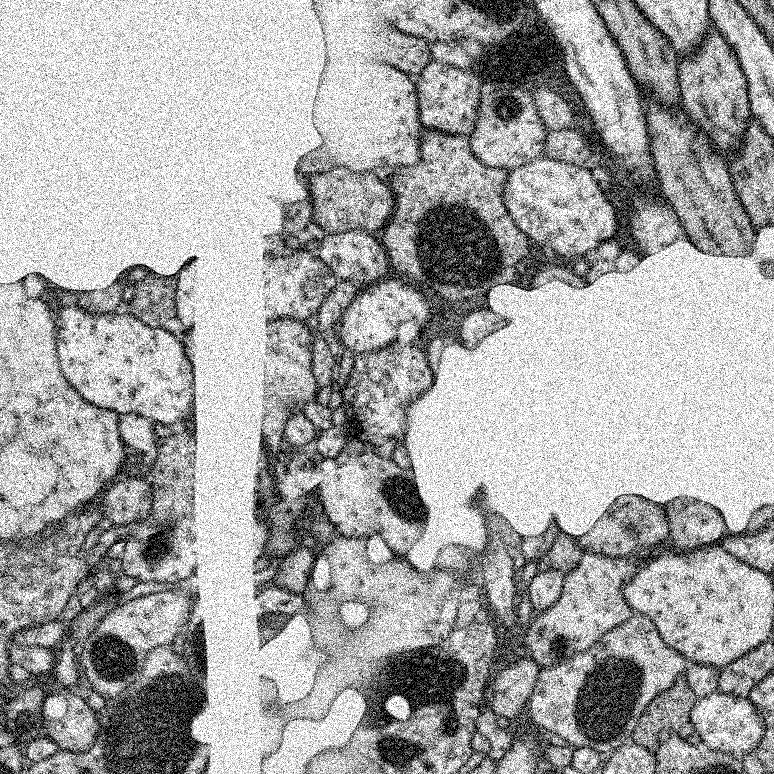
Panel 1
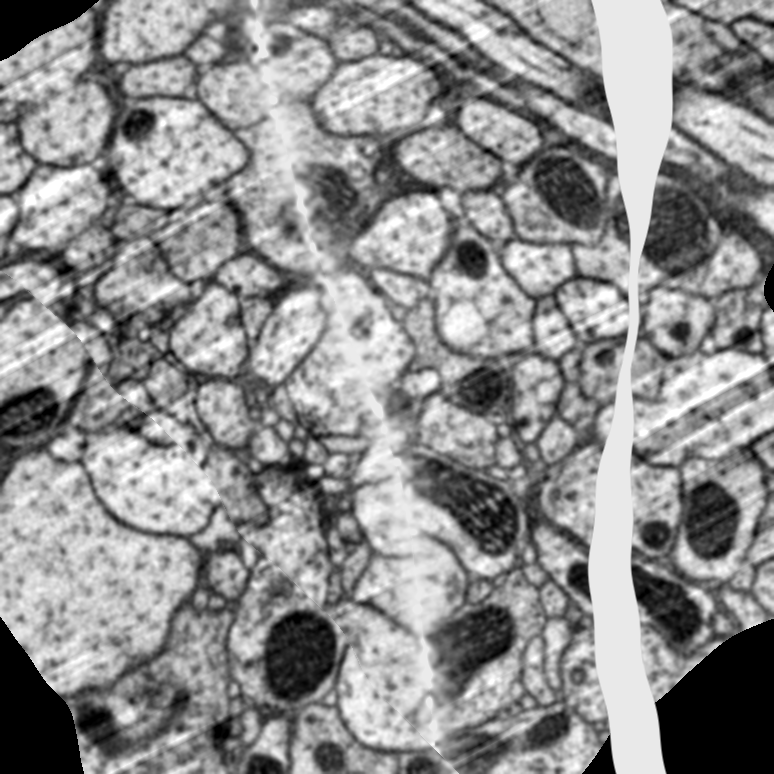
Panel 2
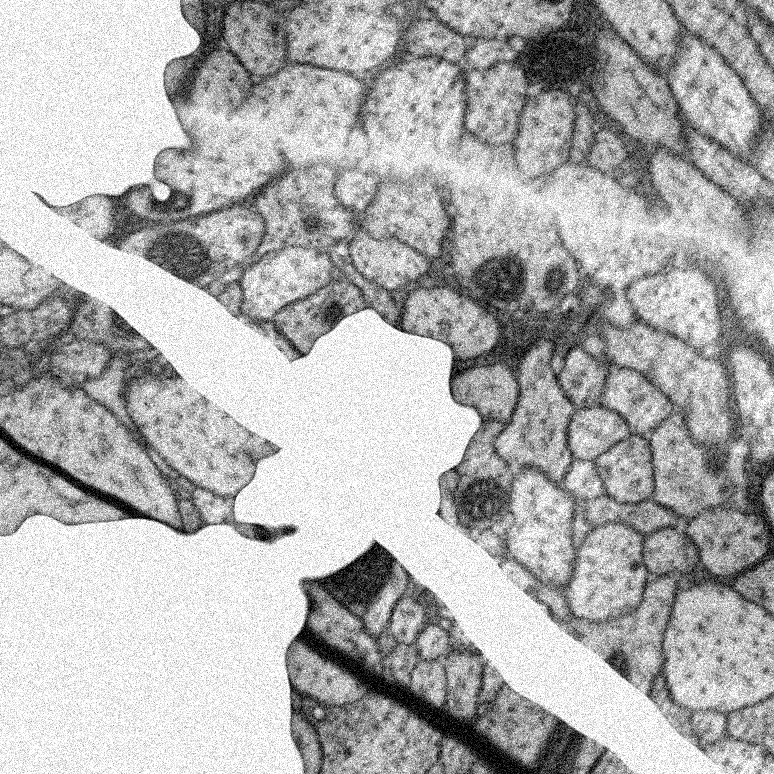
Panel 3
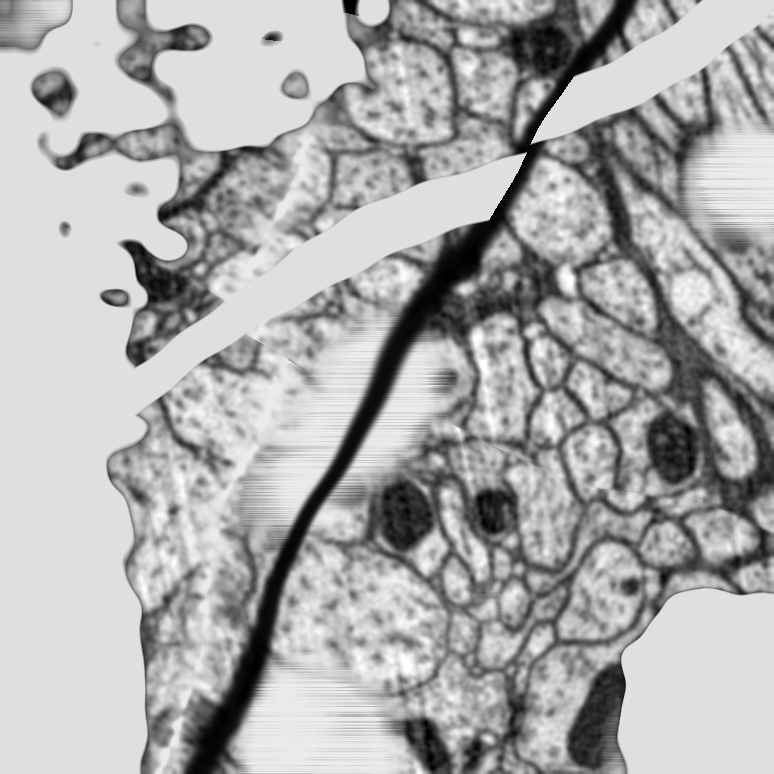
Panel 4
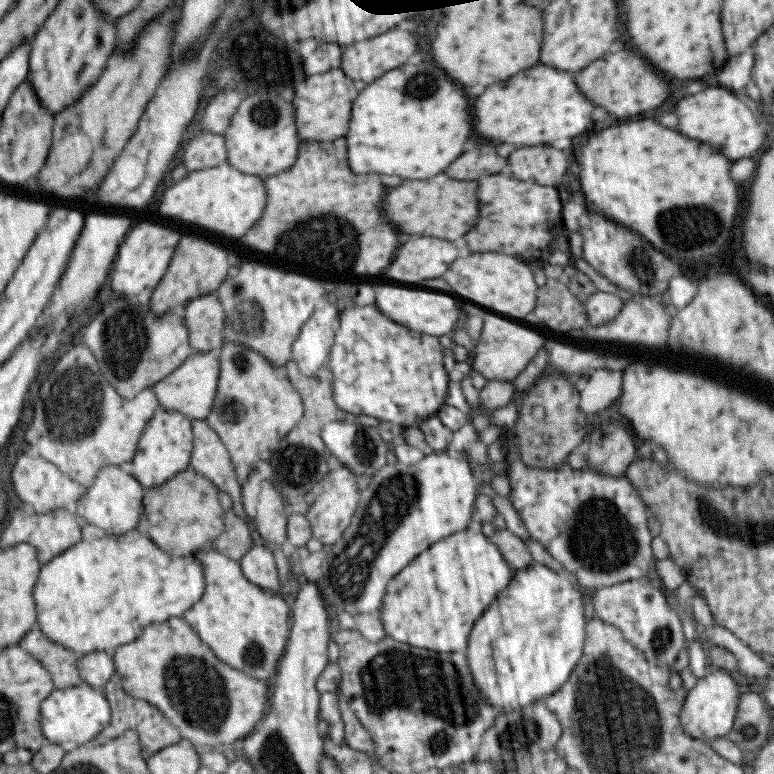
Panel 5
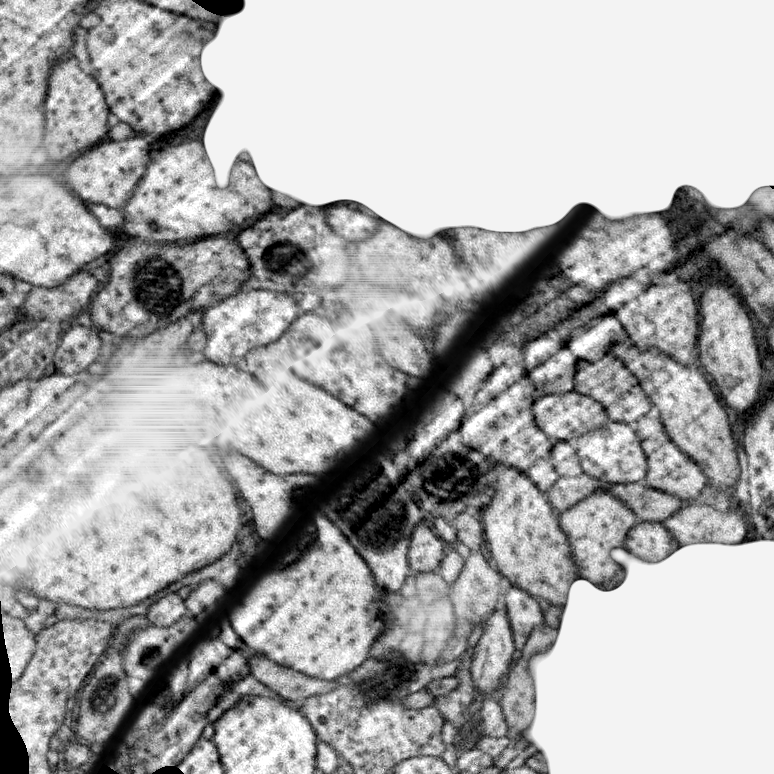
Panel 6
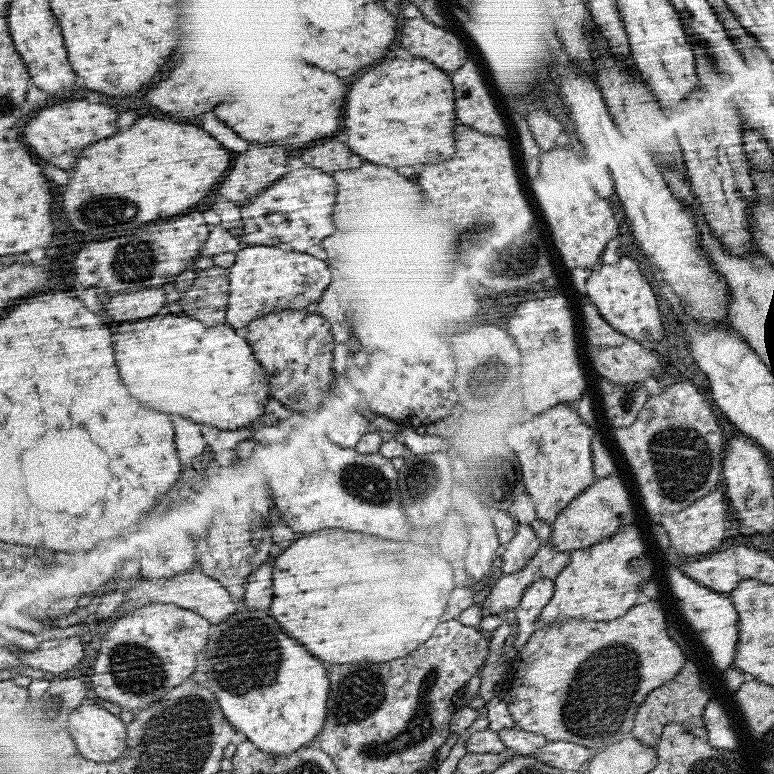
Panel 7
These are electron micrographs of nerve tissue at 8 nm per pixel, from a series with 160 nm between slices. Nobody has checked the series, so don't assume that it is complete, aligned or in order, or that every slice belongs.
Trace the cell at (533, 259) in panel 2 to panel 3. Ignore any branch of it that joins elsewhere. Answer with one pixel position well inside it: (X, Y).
(591, 433)

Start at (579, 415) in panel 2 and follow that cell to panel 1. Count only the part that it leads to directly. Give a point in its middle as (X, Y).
(564, 556)

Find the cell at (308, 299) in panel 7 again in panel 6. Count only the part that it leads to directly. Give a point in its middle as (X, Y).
(231, 328)

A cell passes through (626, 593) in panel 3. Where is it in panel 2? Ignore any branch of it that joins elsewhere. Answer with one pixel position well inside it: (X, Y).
(639, 503)

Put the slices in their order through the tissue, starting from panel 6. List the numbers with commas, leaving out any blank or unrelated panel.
6, 3, 4, 7, 1, 5, 2

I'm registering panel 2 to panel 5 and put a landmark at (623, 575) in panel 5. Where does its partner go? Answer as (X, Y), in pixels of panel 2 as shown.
(287, 705)

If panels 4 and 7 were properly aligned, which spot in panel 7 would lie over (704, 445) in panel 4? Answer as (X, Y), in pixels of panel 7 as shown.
(713, 461)

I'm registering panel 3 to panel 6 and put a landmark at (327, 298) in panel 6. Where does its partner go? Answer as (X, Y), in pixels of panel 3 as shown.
(347, 263)

